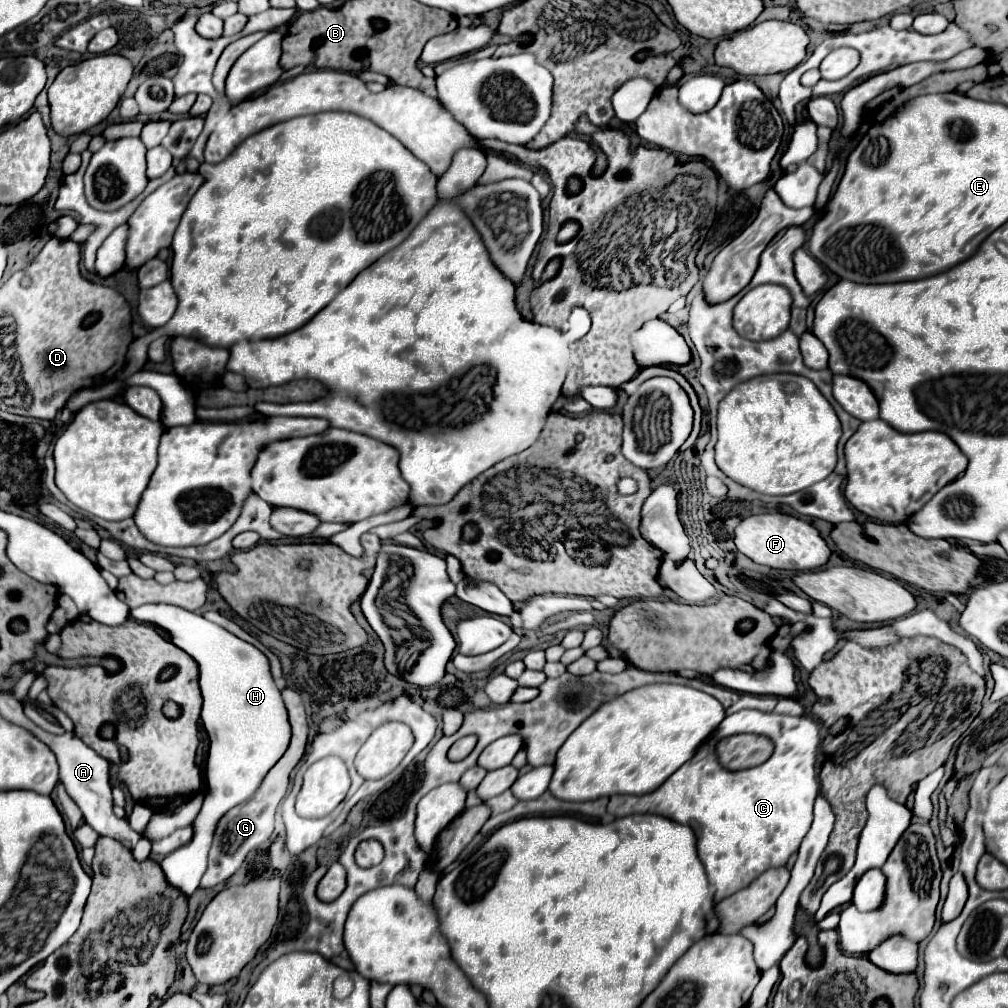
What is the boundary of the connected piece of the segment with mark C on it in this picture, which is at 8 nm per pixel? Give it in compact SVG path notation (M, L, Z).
M744 709L726 715L714 733L766 735L776 747L766 763L744 771L724 769L714 753L700 761L688 761L652 793L612 795L608 813L612 817L656 813L688 825L698 839L698 855L714 887L714 899L722 901L750 885L766 869L784 865L808 833L812 805L820 793L814 771L820 727L806 715L792 717Z

